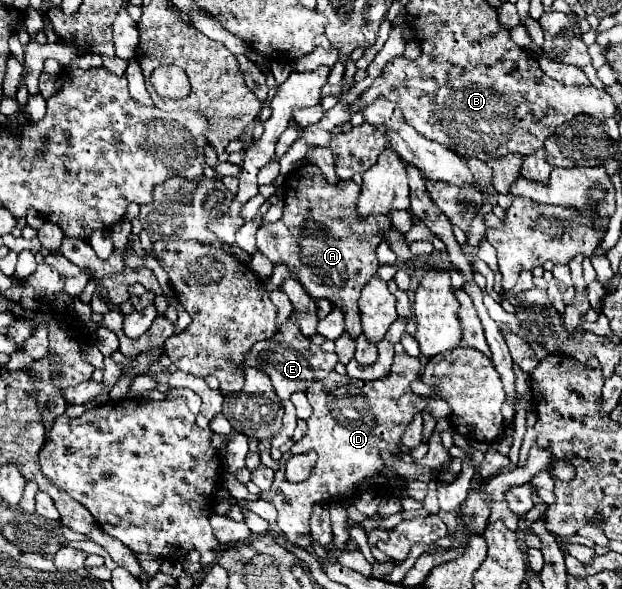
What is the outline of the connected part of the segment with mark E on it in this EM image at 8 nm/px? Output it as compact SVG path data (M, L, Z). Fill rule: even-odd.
M285 321L279 333L269 341L259 341L257 345L253 345L245 361L245 369L255 367L269 373L273 387L281 399L289 399L291 393L305 391L313 381L325 379L335 369L335 365L337 365L337 355L327 353L321 347L313 345L305 335L301 335L301 331L297 329L297 325L293 325L293 321Z

